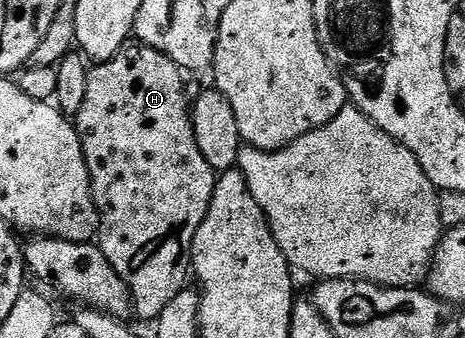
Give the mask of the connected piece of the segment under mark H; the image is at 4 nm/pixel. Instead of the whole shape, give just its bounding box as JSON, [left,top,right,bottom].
[73,41,217,321]

